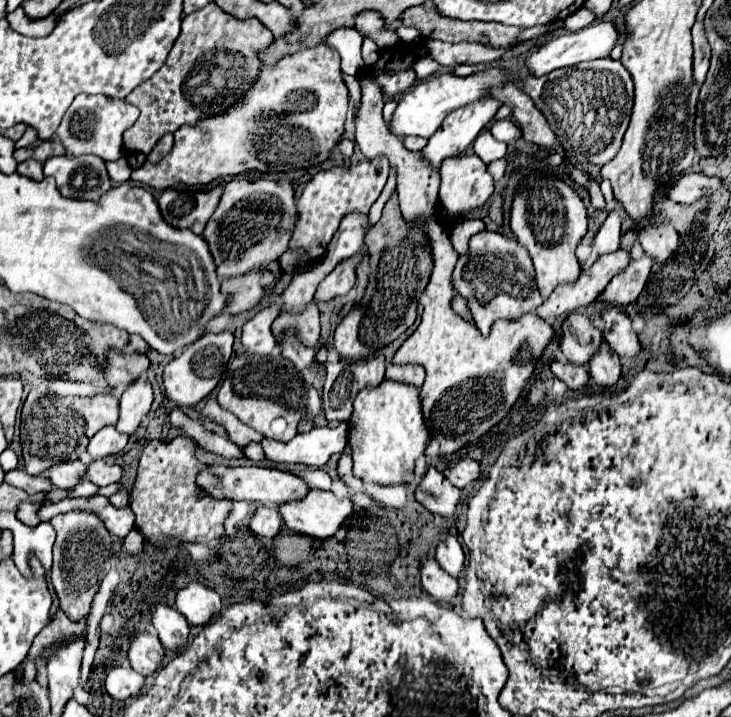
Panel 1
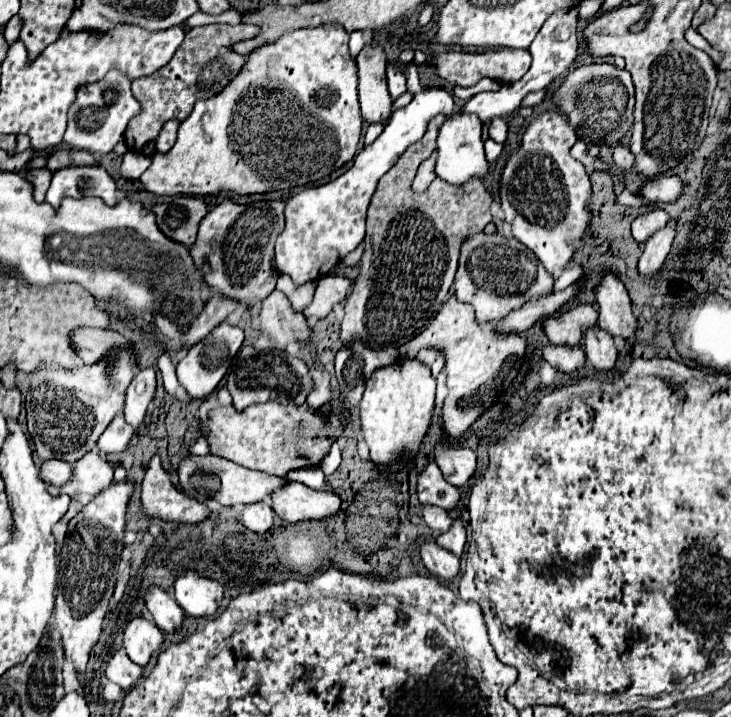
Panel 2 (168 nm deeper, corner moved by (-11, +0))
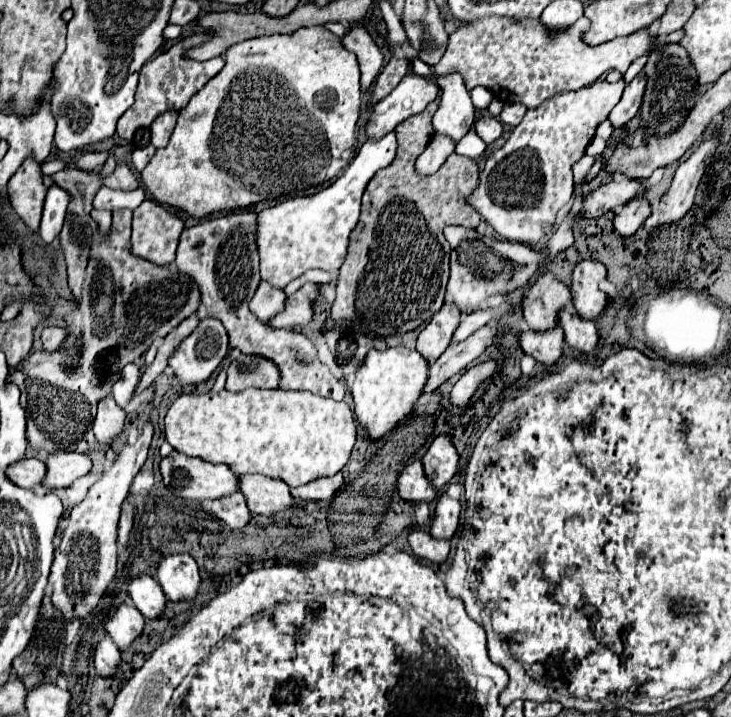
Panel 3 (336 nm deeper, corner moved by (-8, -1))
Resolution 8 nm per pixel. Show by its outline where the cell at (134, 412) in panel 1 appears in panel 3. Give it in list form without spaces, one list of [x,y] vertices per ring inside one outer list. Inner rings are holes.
[[[135,363],[125,365],[121,381],[117,381],[117,383],[113,385],[113,397],[115,397],[115,401],[117,401],[119,407],[125,409],[125,407],[129,405],[129,401],[133,399],[135,389],[137,389],[137,385],[139,385],[139,379],[141,379],[139,367],[137,367]]]

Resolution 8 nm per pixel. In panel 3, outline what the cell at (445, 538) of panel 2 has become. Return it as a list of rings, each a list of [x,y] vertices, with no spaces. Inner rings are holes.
[[[443,493],[437,499],[435,519],[433,519],[433,525],[431,525],[431,537],[451,541],[453,535],[457,533],[457,529],[459,529],[459,513],[461,513],[459,501],[451,499],[447,493]]]

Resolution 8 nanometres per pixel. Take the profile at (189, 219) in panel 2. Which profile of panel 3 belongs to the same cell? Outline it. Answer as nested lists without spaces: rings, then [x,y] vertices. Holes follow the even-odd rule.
[[[145,199],[135,211],[133,211],[133,235],[131,235],[131,253],[149,259],[157,265],[167,265],[175,261],[175,251],[179,243],[179,235],[183,231],[185,223],[183,217],[175,209],[167,209],[165,205]]]

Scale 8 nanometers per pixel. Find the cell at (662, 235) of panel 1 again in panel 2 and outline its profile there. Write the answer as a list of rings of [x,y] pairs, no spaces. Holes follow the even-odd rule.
[[[660,208],[644,212],[644,214],[636,216],[636,220],[632,220],[632,238],[638,242],[646,242],[648,236],[654,234],[656,230],[664,228],[668,224],[668,220],[670,220],[670,216]]]

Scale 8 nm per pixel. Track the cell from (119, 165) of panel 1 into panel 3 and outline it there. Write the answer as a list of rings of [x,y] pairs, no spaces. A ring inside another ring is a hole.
[[[143,147],[143,149],[135,149],[133,155],[131,155],[131,161],[133,161],[135,171],[143,171],[143,169],[147,167],[147,163],[151,161],[153,153],[155,153],[153,147],[151,147],[151,149],[147,149],[147,147]]]

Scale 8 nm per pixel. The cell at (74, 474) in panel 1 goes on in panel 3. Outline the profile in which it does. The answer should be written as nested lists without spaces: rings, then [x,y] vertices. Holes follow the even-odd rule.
[[[25,459],[9,467],[9,479],[13,479],[13,483],[25,489],[33,489],[41,485],[45,475],[47,475],[47,465],[39,459]]]

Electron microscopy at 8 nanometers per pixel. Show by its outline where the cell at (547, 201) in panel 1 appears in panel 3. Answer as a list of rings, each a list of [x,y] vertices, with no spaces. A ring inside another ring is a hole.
[[[623,79],[617,83],[593,83],[573,93],[559,93],[557,97],[545,101],[537,109],[529,109],[523,121],[513,129],[507,143],[487,157],[485,169],[481,171],[479,189],[469,197],[469,203],[483,213],[483,219],[505,239],[517,243],[539,243],[547,239],[547,231],[555,225],[557,213],[563,205],[571,201],[573,195],[573,165],[585,155],[601,121],[607,119],[611,109],[619,103],[625,89]]]

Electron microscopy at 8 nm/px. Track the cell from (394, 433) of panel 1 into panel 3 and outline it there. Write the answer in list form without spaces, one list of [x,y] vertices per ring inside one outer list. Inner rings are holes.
[[[397,345],[387,351],[367,353],[363,365],[357,371],[351,391],[355,399],[355,415],[371,441],[381,439],[385,433],[393,431],[401,421],[413,415],[415,403],[427,383],[427,373],[429,365],[423,355],[405,345]]]

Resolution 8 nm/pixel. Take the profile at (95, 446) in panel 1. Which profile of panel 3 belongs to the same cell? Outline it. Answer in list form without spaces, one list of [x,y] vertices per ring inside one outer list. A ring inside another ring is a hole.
[[[105,397],[97,409],[97,417],[93,423],[93,433],[101,445],[117,439],[125,425],[125,411],[113,401],[113,397]]]

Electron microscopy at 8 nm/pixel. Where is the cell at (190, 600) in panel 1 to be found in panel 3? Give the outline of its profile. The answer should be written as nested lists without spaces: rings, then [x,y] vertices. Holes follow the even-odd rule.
[[[167,555],[157,569],[157,579],[171,601],[195,599],[201,593],[201,575],[191,555]]]

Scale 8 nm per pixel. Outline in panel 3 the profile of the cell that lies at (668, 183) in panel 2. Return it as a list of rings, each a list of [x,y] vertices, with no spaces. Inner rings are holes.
[[[625,175],[613,177],[609,183],[601,185],[597,191],[587,195],[583,215],[585,217],[601,217],[607,211],[621,209],[633,197],[643,195],[641,187],[643,187],[643,181],[635,181],[635,179],[629,179]]]

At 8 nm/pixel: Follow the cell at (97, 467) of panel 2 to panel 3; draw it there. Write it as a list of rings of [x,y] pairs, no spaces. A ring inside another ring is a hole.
[[[65,451],[65,453],[51,453],[45,459],[47,475],[43,485],[51,489],[65,489],[71,487],[79,477],[85,477],[91,471],[91,459],[87,455]]]

